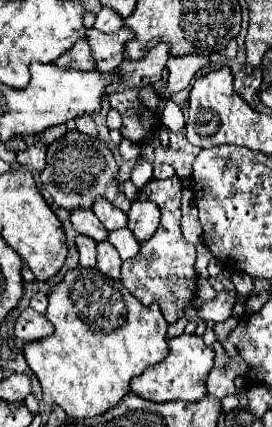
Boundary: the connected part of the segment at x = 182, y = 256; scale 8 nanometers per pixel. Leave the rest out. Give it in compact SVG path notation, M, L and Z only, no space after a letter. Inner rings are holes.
M174 175L164 181L150 181L140 189L140 197L146 197L154 201L162 213L162 221L158 231L152 239L140 243L140 253L132 259L126 259L122 263L122 285L138 299L142 305L158 303L164 319L168 323L178 321L178 317L184 315L184 309L188 305L188 299L196 297L196 273L194 273L194 261L196 261L196 247L190 245L180 231L180 199L182 199L182 185L180 179Z

